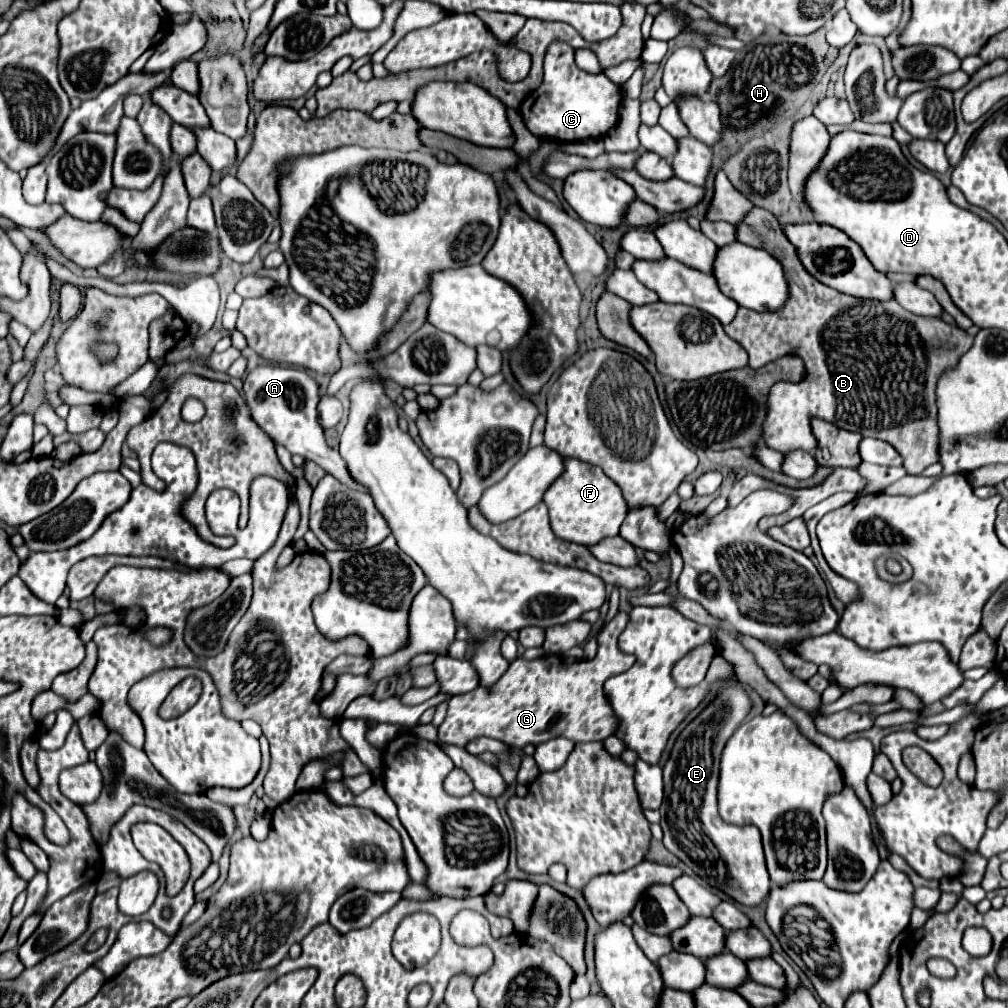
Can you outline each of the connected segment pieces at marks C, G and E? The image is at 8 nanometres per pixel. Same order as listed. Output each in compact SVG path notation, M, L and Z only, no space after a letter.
M552 41L544 57L544 81L532 91L520 107L524 125L538 139L574 142L586 138L603 138L618 121L622 89L604 73L590 75L574 63L574 51L564 41Z
M616 613L598 635L598 653L594 659L564 663L560 655L544 655L544 659L526 661L518 657L502 679L492 689L476 687L470 693L450 699L448 715L438 727L438 741L442 745L464 747L476 737L492 737L512 749L526 745L540 745L554 737L578 741L604 741L614 735L618 719L602 691L608 677L628 671L634 657L618 649L618 637L628 623L628 613Z
M736 677L726 679L724 683L720 683L720 687L722 687L722 691L714 699L714 703L708 705L702 711L702 715L698 715L682 731L682 735L678 737L678 741L672 749L672 757L664 765L664 801L658 809L662 815L662 819L660 819L660 827L664 831L662 841L670 853L674 853L696 875L700 875L704 881L708 881L708 885L724 891L728 897L732 897L740 905L754 907L754 905L760 905L772 889L770 879L768 879L768 871L764 867L764 851L762 851L760 831L754 825L738 827L738 825L724 823L718 815L718 801L716 801L716 787L718 787L718 775L720 775L720 755L722 755L722 749L724 749L726 741L730 739L730 735L738 729L740 721L748 715L750 699L742 691L742 683L738 683Z

